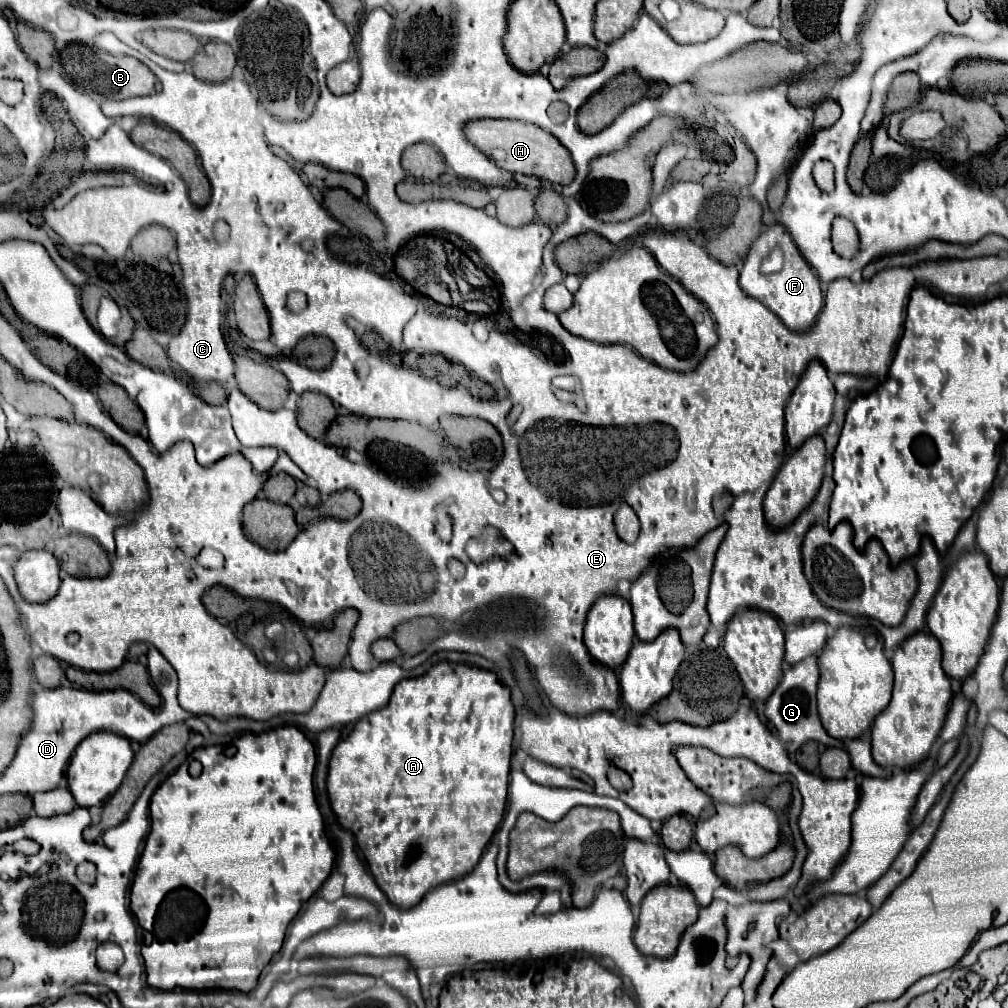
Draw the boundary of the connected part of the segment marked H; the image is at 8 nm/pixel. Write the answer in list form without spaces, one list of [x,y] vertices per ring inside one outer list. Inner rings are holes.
[[[483,118],[483,120],[467,122],[463,132],[473,146],[477,146],[487,158],[495,160],[495,164],[503,170],[533,174],[537,178],[551,180],[553,184],[569,184],[575,176],[575,166],[567,150],[559,144],[559,140],[553,134],[549,134],[547,130],[541,130],[535,124],[527,124],[519,120],[505,120],[505,118],[503,120]]]

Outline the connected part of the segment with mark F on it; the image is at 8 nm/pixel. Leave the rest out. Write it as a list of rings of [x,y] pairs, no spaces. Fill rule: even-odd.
[[[783,224],[767,226],[761,232],[761,236],[753,242],[747,258],[743,260],[739,284],[741,284],[741,288],[745,290],[747,296],[751,296],[751,298],[759,300],[761,304],[765,304],[791,330],[807,330],[817,320],[817,314],[823,308],[823,292],[821,292],[819,276],[805,262],[805,258],[797,250],[795,242],[791,240],[791,236],[789,236],[789,232],[785,230]],[[775,246],[779,246],[783,250],[783,254],[785,254],[783,268],[779,272],[775,272],[775,274],[761,274],[761,262],[769,256],[769,252]]]

